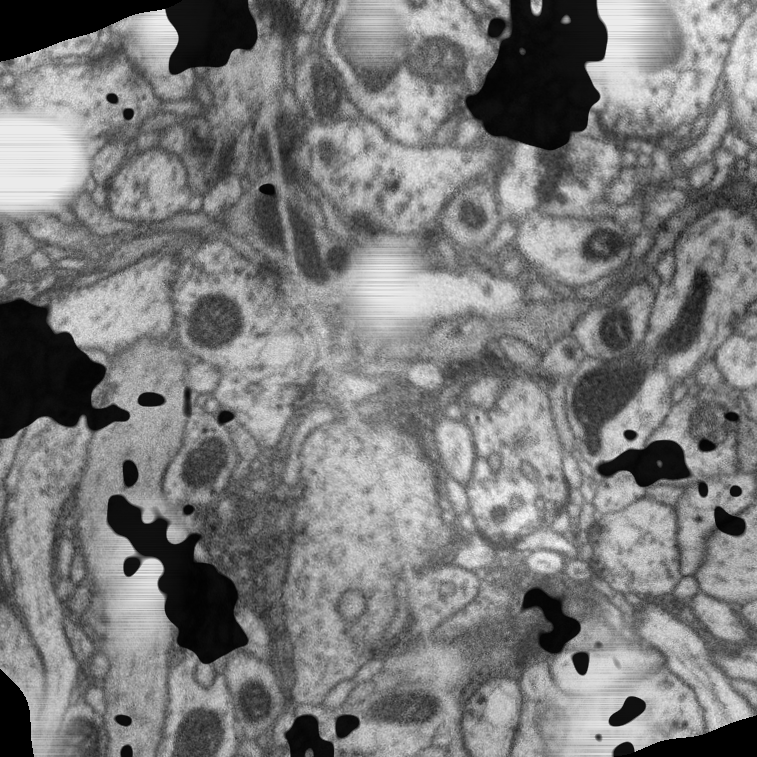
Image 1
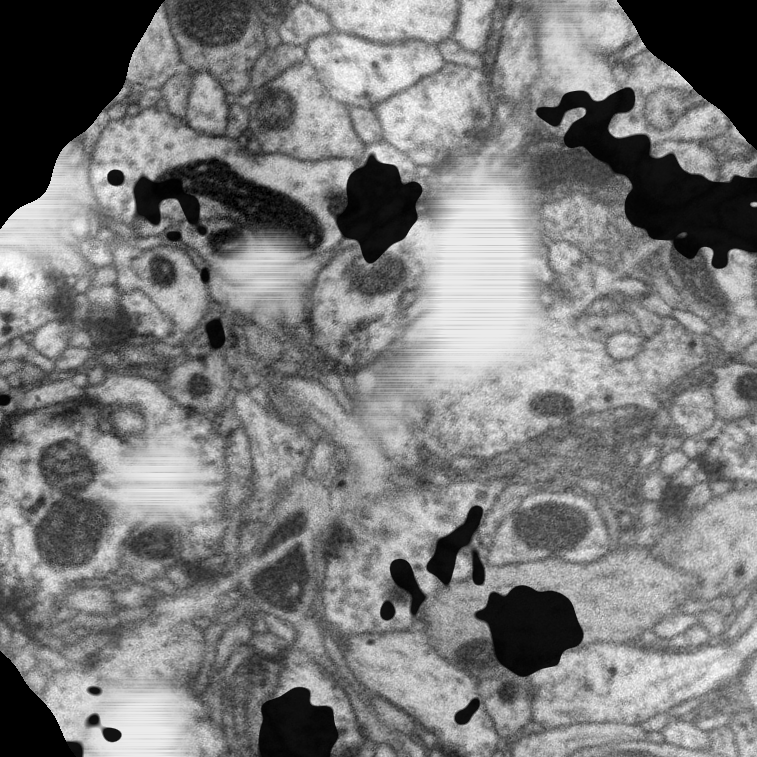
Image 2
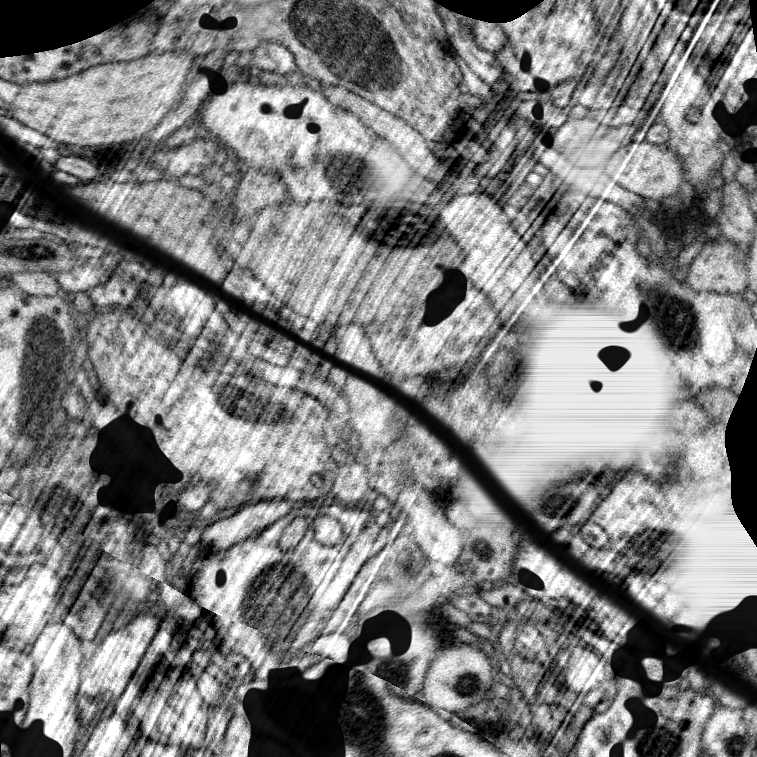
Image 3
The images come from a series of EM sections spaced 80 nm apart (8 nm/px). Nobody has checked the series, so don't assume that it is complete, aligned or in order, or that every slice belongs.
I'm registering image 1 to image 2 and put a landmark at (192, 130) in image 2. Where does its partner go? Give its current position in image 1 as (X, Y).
(728, 332)

